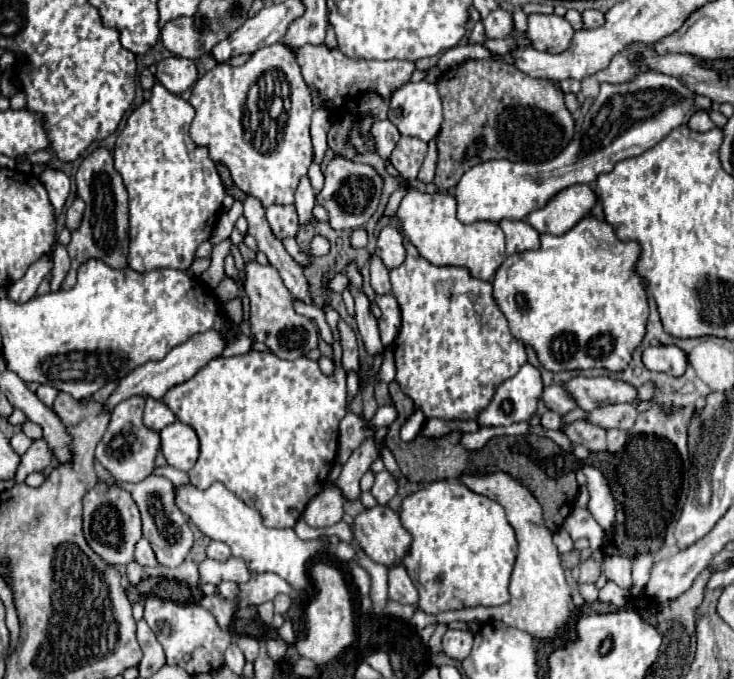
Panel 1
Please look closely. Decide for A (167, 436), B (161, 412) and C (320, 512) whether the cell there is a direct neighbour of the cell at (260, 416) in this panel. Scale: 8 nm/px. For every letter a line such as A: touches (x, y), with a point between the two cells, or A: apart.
A: touches (198, 441)
B: touches (170, 409)
C: touches (312, 498)

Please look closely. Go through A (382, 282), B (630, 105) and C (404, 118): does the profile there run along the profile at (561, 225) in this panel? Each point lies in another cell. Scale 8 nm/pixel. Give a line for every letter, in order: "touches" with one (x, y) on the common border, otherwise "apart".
A: apart
B: touches (554, 195)
C: apart

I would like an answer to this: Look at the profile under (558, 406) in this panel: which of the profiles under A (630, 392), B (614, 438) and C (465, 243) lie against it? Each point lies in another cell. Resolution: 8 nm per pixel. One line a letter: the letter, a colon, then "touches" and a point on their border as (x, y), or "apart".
A: touches (571, 395)
B: apart
C: apart

